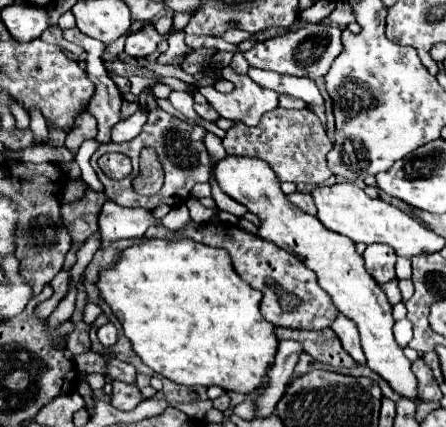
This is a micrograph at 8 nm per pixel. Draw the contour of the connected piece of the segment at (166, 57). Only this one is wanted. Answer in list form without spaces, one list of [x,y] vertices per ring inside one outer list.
[[[176,32],[168,40],[167,51],[159,56],[157,62],[163,65],[180,65],[186,54],[188,54],[188,46],[184,44],[184,32]]]

